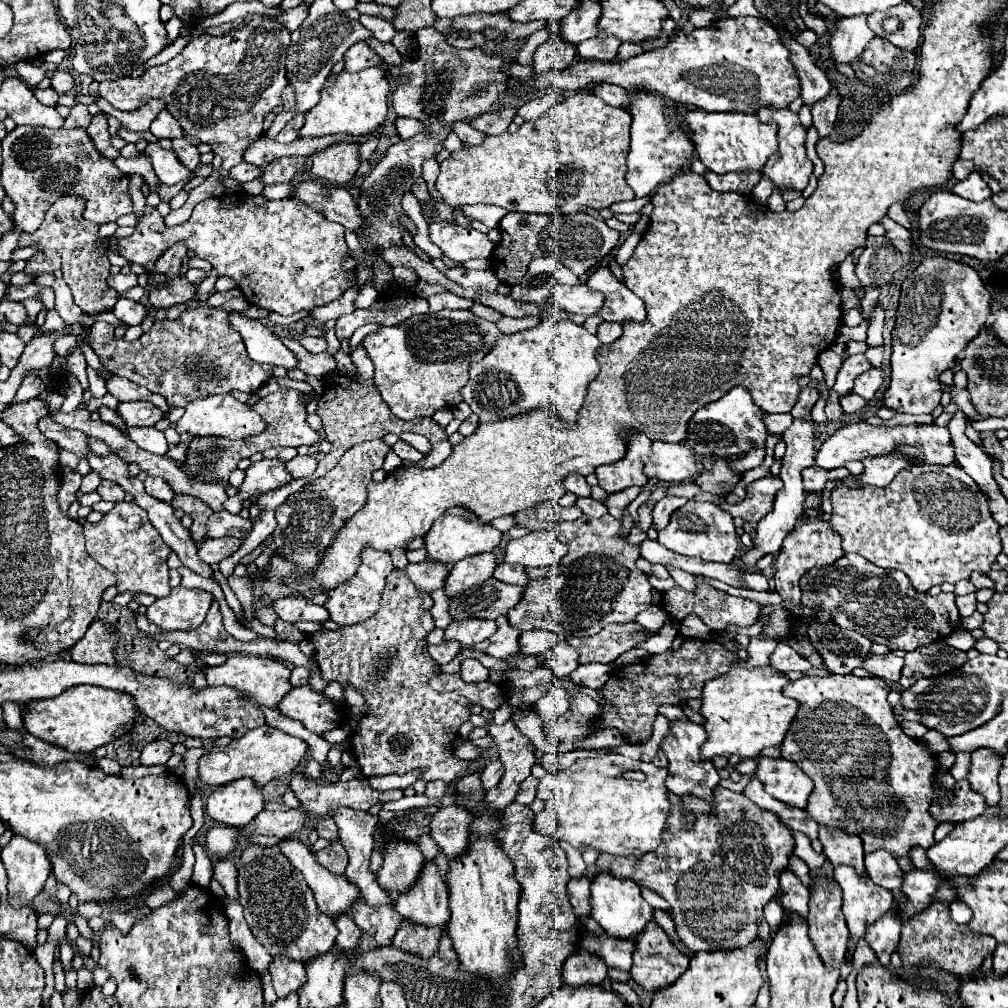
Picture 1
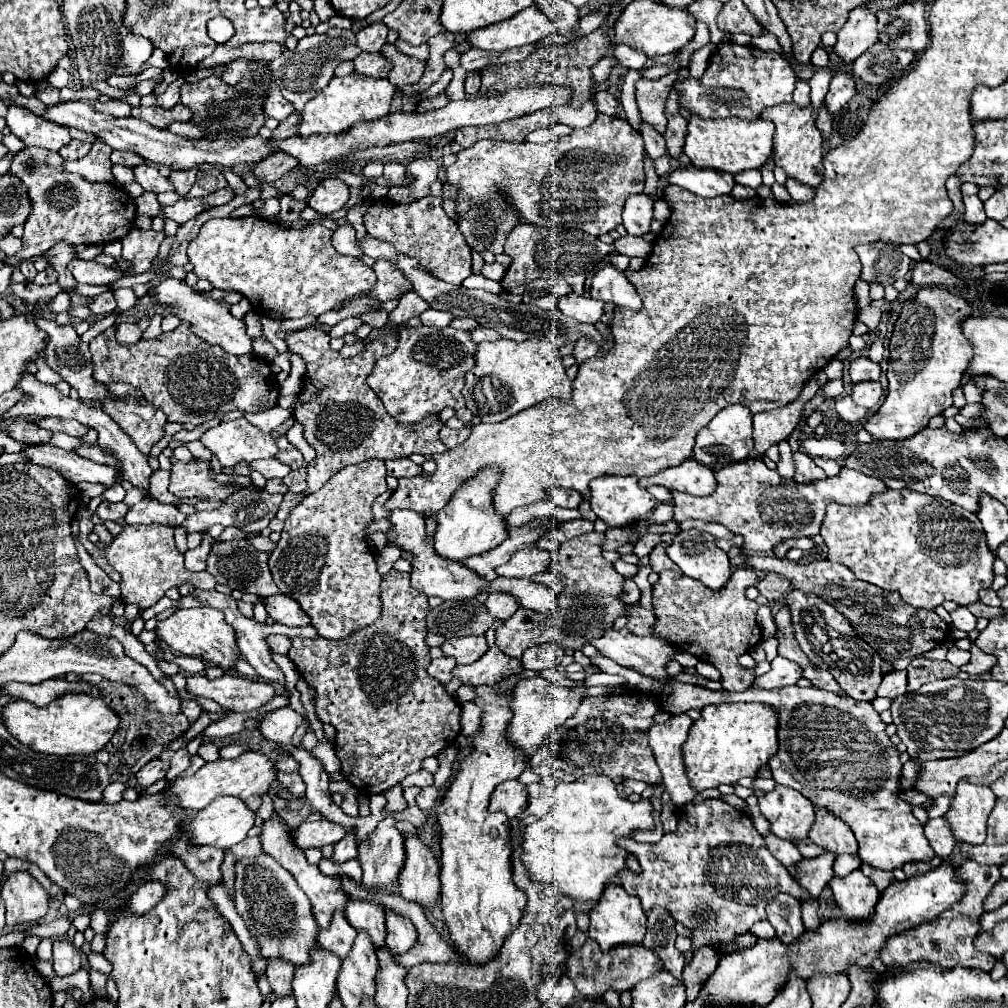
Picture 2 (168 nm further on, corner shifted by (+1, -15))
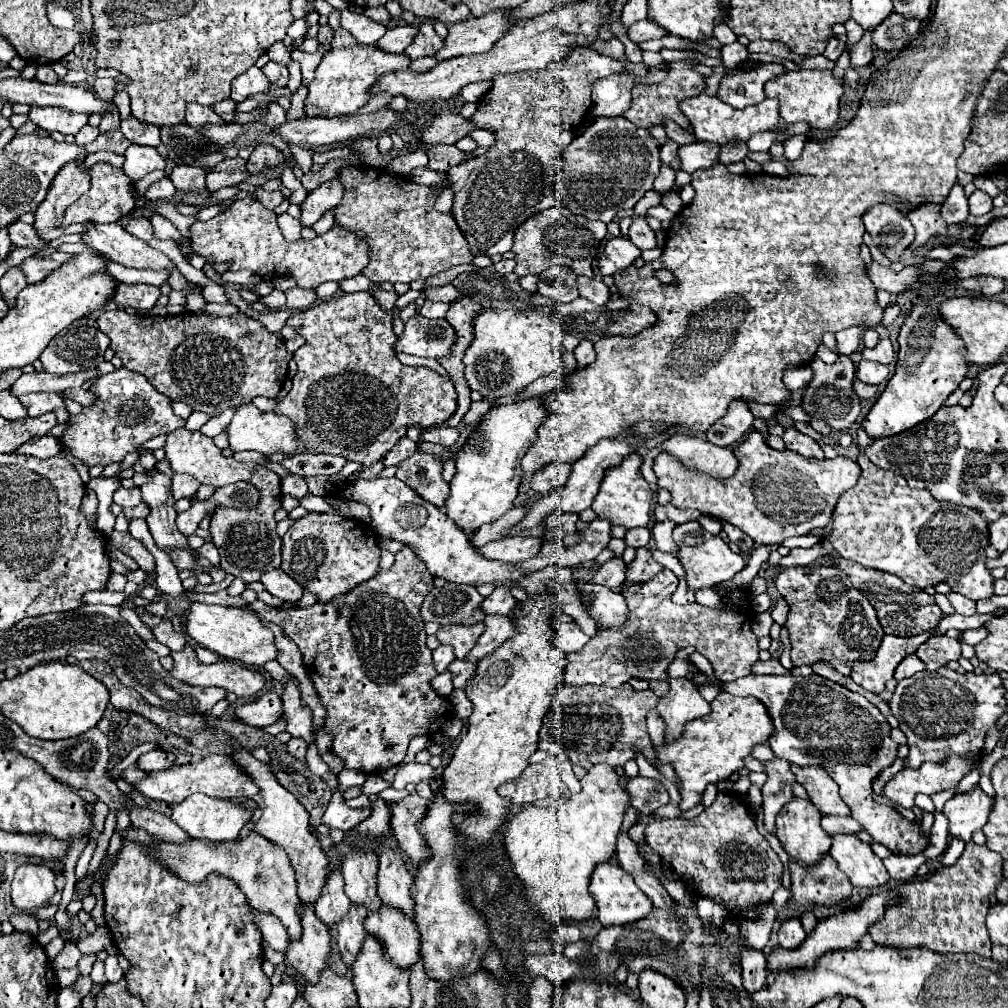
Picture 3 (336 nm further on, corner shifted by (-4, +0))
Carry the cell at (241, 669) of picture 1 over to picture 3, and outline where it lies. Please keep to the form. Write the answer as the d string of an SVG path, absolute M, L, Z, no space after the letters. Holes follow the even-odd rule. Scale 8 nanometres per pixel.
M185 646L181 652L171 652L171 656L175 660L171 674L191 686L219 686L237 696L253 696L265 686L265 676L261 672L249 670L231 660L203 664L197 660L191 646Z

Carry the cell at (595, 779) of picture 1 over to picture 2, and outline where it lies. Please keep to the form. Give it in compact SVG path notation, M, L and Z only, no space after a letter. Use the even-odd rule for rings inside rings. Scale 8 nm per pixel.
M584 775L572 783L556 785L554 793L558 795L558 803L552 811L540 817L536 823L528 823L522 829L522 863L528 869L530 881L550 883L564 897L570 897L578 903L596 903L606 887L606 883L618 875L618 871L626 865L626 851L616 847L616 839L630 837L632 829L652 829L652 803L650 801L628 801L618 795L616 785L604 775Z

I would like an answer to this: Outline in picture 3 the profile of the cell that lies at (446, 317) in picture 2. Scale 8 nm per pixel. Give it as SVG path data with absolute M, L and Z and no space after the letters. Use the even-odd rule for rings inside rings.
M425 298L423 306L419 308L419 314L425 318L443 318L449 310L449 304L441 304L441 302L433 302L429 298Z

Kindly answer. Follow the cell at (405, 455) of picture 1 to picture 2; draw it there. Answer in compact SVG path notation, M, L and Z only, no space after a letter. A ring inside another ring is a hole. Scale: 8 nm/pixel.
M402 457L402 459L392 459L392 461L384 461L386 463L386 473L400 479L400 477L414 477L414 475L420 475L422 469L420 465L412 463L408 457Z

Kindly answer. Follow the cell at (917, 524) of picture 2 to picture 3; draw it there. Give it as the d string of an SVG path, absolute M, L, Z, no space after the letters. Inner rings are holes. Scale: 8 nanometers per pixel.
M859 454L857 464L863 472L857 484L839 496L833 510L833 530L809 550L793 548L789 556L781 558L781 568L807 566L833 550L837 556L849 558L865 568L895 574L917 588L947 582L953 592L969 596L975 602L993 596L995 578L985 566L989 526L983 512L967 506L941 510L939 502L927 490L909 488L903 476L883 472L867 456Z

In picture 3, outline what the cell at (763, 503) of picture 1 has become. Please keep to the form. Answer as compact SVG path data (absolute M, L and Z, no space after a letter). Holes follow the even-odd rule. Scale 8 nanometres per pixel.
M753 430L735 448L739 460L737 472L731 478L707 480L707 476L691 476L675 464L673 456L657 456L653 470L659 486L671 492L671 504L691 508L703 514L727 520L749 534L757 544L781 544L789 536L803 536L829 526L833 508L841 492L851 488L861 468L847 456L833 460L811 460L791 450L779 452L763 442L763 436Z

